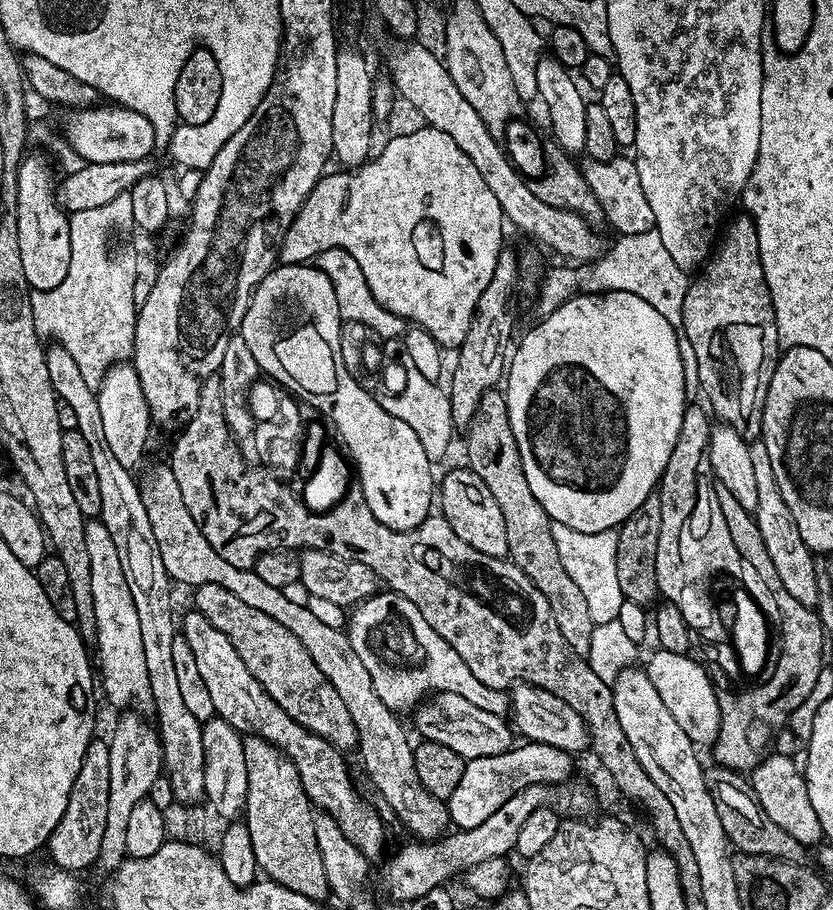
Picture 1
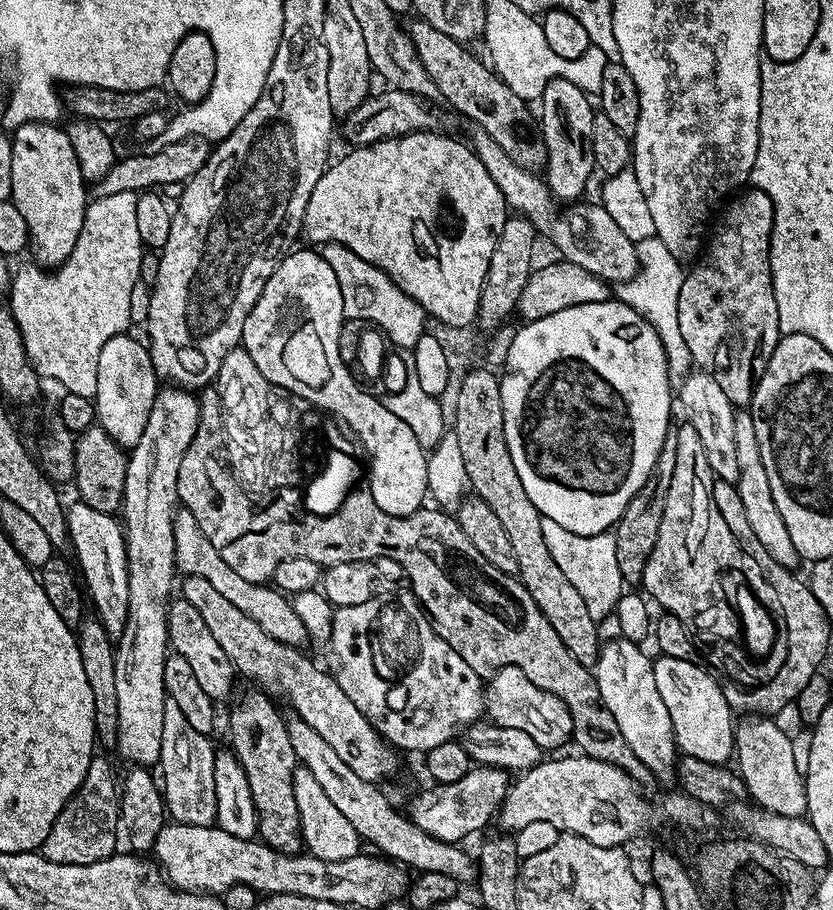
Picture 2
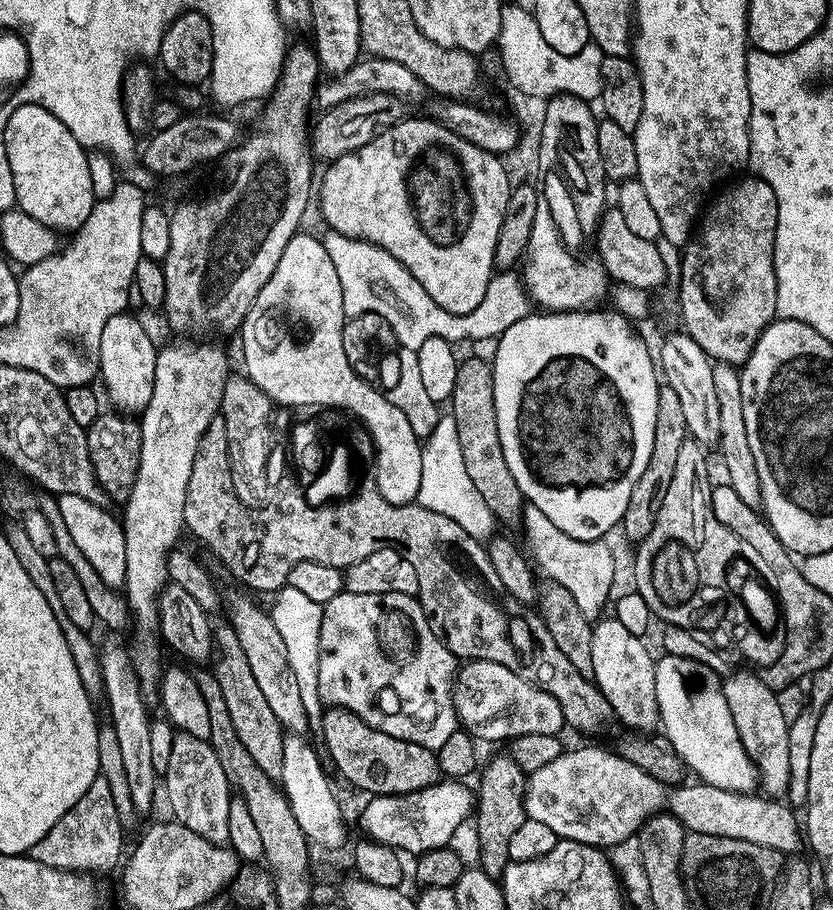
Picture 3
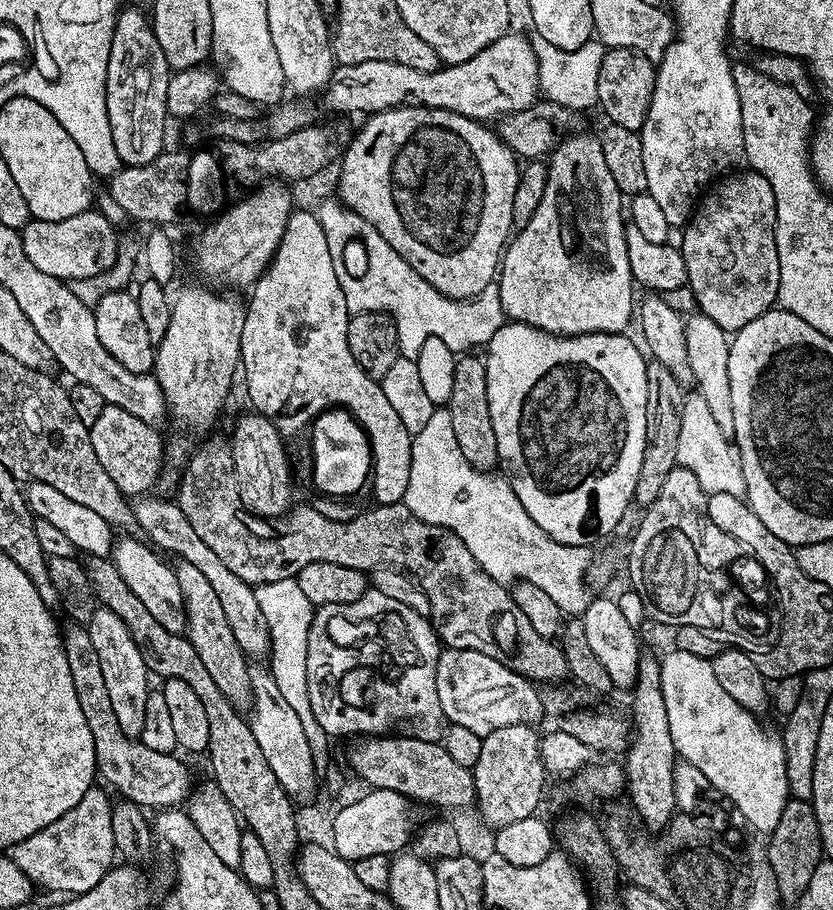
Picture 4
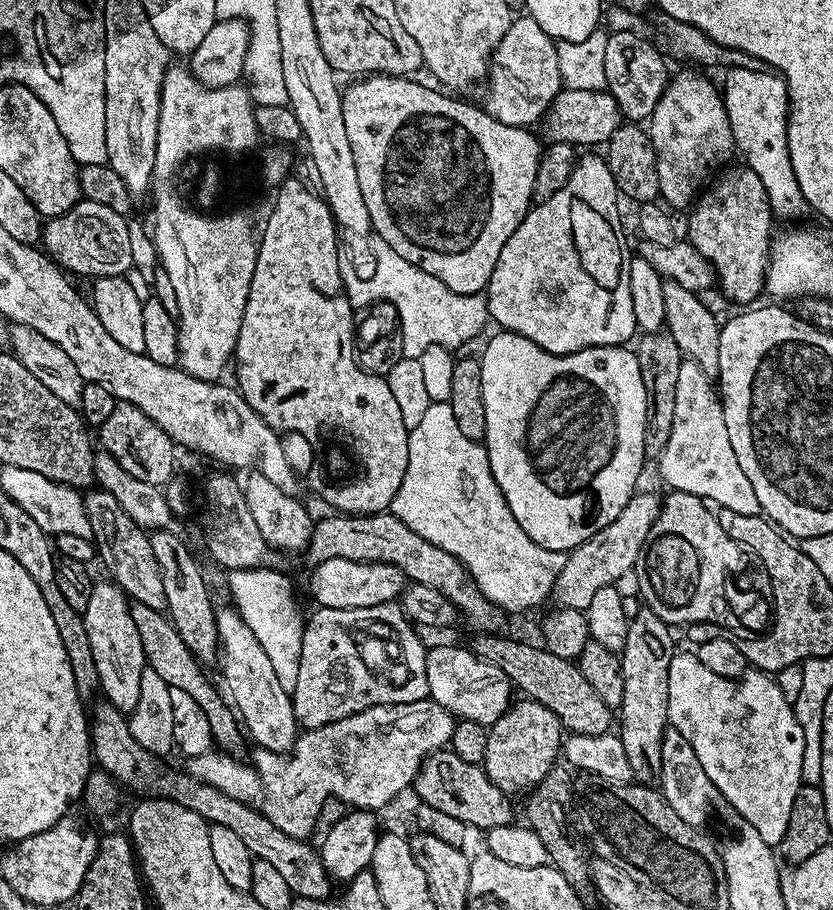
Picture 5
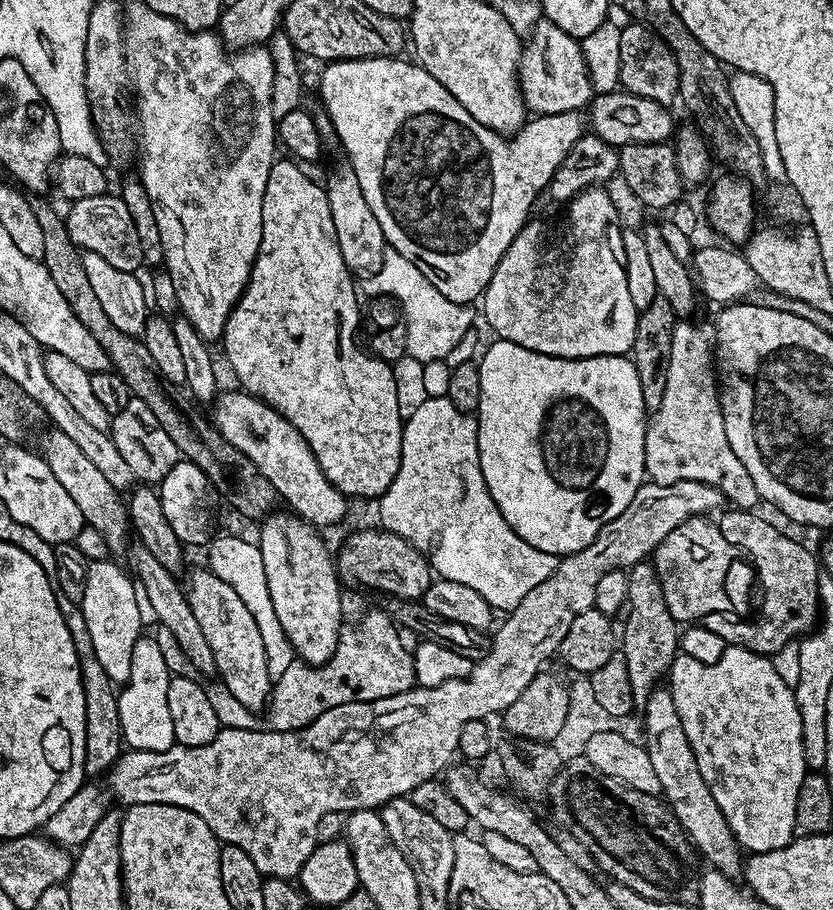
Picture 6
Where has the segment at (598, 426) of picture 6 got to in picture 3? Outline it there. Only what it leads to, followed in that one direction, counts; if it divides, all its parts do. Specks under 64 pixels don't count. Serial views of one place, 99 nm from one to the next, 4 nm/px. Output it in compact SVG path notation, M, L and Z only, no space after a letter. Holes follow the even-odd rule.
M615 310L596 311L545 311L540 314L542 316L529 314L498 337L494 344L496 357L490 360L494 374L494 414L498 418L498 438L502 442L502 454L506 454L506 466L510 466L510 474L514 474L514 482L518 482L518 490L525 501L542 510L542 514L562 530L562 534L570 534L570 538L579 540L607 537L607 532L623 521L626 502L630 502L630 490L634 490L634 482L642 478L642 470L646 470L646 462L650 462L650 450L654 450L654 422L658 422L658 394L662 387L657 361L653 353L652 356L648 353L647 342L632 329L635 328L633 321Z

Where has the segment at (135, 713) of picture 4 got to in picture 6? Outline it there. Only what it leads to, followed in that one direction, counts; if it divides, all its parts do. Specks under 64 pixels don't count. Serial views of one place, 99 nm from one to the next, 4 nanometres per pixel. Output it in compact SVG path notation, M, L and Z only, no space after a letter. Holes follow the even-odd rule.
M93 560L87 565L84 574L84 598L79 601L79 605L86 618L86 630L90 630L94 655L98 657L102 670L106 670L113 684L123 686L130 678L134 642L140 640L142 625L138 618L138 602L134 602L133 577L127 571L124 573L114 560Z

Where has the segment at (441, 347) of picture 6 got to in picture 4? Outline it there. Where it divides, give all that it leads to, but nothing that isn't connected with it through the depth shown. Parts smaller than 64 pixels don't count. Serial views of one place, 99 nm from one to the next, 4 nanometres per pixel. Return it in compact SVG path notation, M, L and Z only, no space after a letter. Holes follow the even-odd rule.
M329 166L297 183L294 188L294 200L301 209L310 210L322 222L326 234L326 246L330 246L330 258L334 258L334 274L342 286L349 313L386 312L396 324L396 333L400 343L400 355L415 360L422 342L426 338L442 338L446 346L457 354L487 346L490 338L498 334L500 327L506 323L506 317L499 297L496 282L486 286L478 296L471 300L452 300L444 296L422 274L410 267L408 263L356 212L351 212L340 203L335 195L328 196L328 188L335 189L340 179L340 169ZM350 243L358 244L362 254L362 264L354 265L352 255L346 255Z

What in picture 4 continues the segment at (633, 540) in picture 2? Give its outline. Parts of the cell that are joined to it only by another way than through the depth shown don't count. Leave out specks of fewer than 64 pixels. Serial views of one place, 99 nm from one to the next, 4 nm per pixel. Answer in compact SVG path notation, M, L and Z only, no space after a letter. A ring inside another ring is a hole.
M649 359L646 366L646 394L648 395L648 403L651 405L648 414L648 425L646 426L646 446L642 450L642 467L638 469L638 482L634 486L633 501L640 506L647 506L654 502L654 498L658 498L662 485L666 483L666 474L670 474L670 470L678 467L676 459L678 458L678 433L682 430L682 406L686 395L685 385L678 382L678 378L674 378L674 374L670 374L670 370L666 370L666 366L662 366L662 362Z

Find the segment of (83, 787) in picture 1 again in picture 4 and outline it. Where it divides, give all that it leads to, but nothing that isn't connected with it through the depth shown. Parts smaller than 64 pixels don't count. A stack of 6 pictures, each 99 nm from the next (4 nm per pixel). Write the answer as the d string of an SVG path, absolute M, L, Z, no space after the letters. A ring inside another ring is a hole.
M99 787L88 788L86 794L82 794L81 800L78 801L78 806L70 806L70 810L62 814L62 818L38 830L38 834L30 834L30 838L18 842L10 850L14 866L18 866L18 870L22 870L22 874L26 874L37 889L49 888L52 892L64 892L60 894L79 894L98 886L98 882L102 882L104 875L114 866L118 856L111 822L114 800L103 787Z

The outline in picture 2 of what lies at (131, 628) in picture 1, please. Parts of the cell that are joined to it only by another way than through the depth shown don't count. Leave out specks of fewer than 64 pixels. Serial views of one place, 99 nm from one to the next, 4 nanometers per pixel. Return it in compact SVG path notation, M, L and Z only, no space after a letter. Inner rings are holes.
M79 502L69 503L66 508L68 538L71 551L76 551L76 560L84 571L82 584L86 596L96 607L95 615L102 622L106 634L118 638L124 632L124 623L130 606L130 582L128 581L128 551L124 545L124 529L121 521L111 512L94 510Z

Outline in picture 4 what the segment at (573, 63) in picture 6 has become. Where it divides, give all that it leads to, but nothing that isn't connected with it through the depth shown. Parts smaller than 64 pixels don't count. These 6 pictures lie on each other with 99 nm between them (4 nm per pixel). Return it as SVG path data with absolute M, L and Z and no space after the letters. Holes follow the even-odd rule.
M506 34L474 58L461 64L441 66L435 72L398 66L398 62L358 62L333 67L322 99L332 112L384 112L388 108L437 108L462 114L471 120L495 122L506 114L526 110L541 95L539 63L533 41Z

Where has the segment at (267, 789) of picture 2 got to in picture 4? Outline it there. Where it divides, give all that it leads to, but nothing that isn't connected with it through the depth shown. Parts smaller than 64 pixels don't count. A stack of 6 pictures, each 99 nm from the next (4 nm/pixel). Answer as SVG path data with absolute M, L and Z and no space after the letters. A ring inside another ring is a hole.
M183 558L175 561L176 577L178 586L182 586L184 595L184 609L188 626L186 635L188 641L198 650L198 658L210 673L210 678L226 694L226 698L241 714L247 713L252 707L252 687L250 686L250 660L245 656L242 646L234 639L234 630L230 630L230 621L226 619L226 613L218 603L214 590L206 574L200 573L198 566L186 562Z

